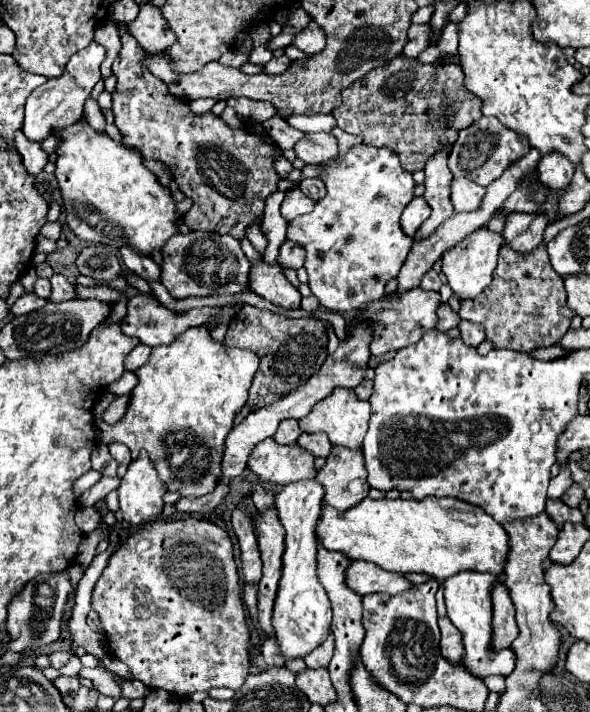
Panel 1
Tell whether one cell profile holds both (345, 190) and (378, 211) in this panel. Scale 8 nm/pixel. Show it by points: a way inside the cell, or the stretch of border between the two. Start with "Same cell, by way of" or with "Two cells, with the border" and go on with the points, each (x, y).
Same cell, by way of (375, 209)

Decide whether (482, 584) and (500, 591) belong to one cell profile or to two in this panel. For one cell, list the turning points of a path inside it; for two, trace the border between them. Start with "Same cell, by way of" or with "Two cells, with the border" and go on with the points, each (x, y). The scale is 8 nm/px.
Two cells, with the border (498, 578), (493, 585), (491, 593), (493, 604), (491, 647), (496, 650), (510, 647)

